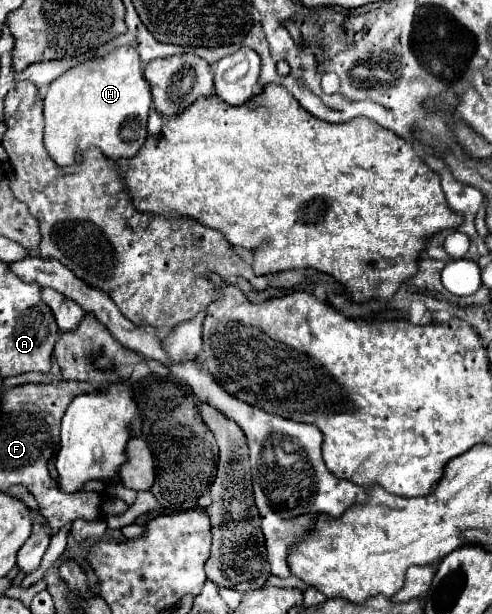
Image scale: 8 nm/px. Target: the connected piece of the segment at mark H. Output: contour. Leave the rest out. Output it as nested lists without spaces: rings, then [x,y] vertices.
[[[119,47],[113,53],[77,65],[55,79],[45,95],[45,147],[57,165],[73,165],[89,147],[99,147],[109,159],[131,159],[147,139],[151,87],[141,73],[139,53]]]

